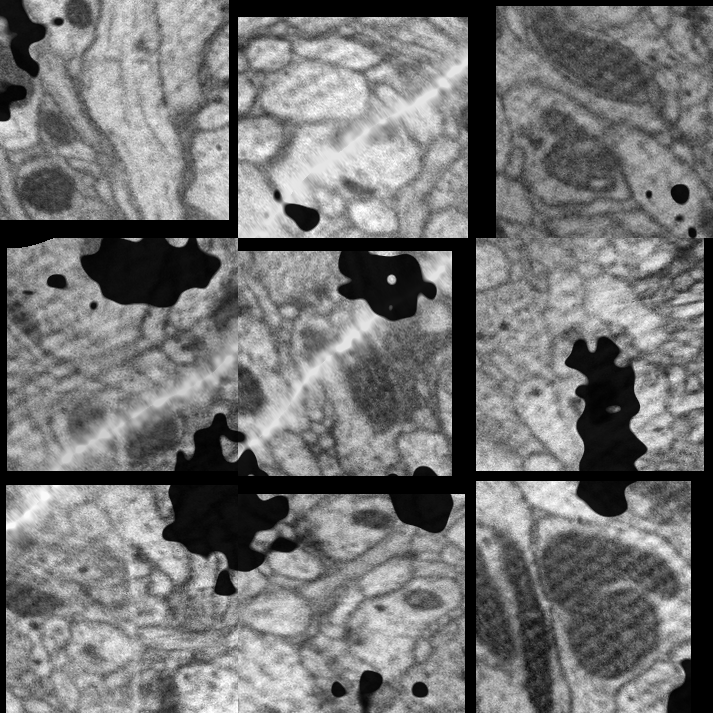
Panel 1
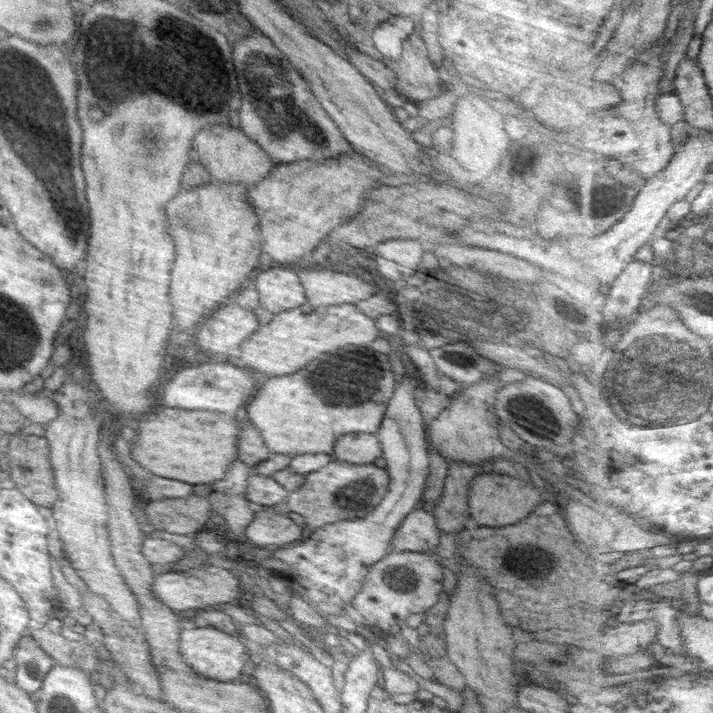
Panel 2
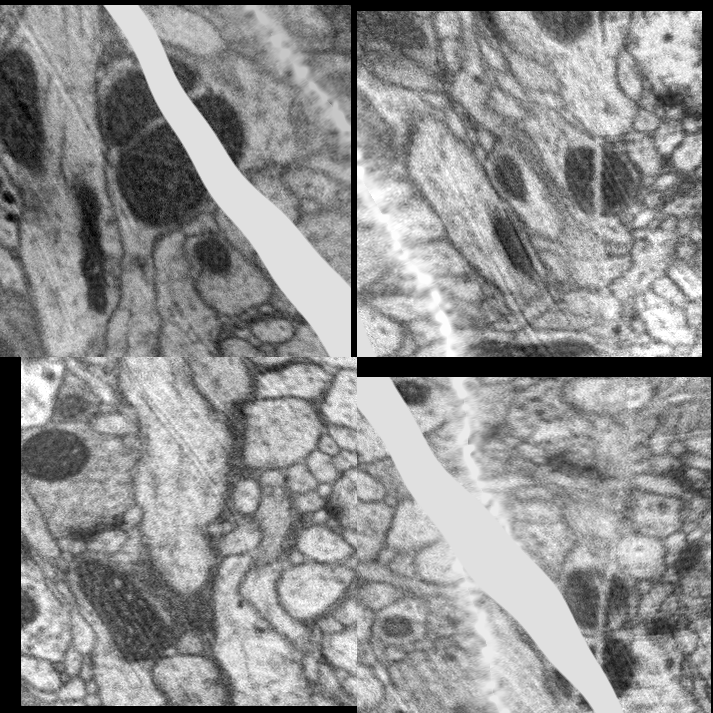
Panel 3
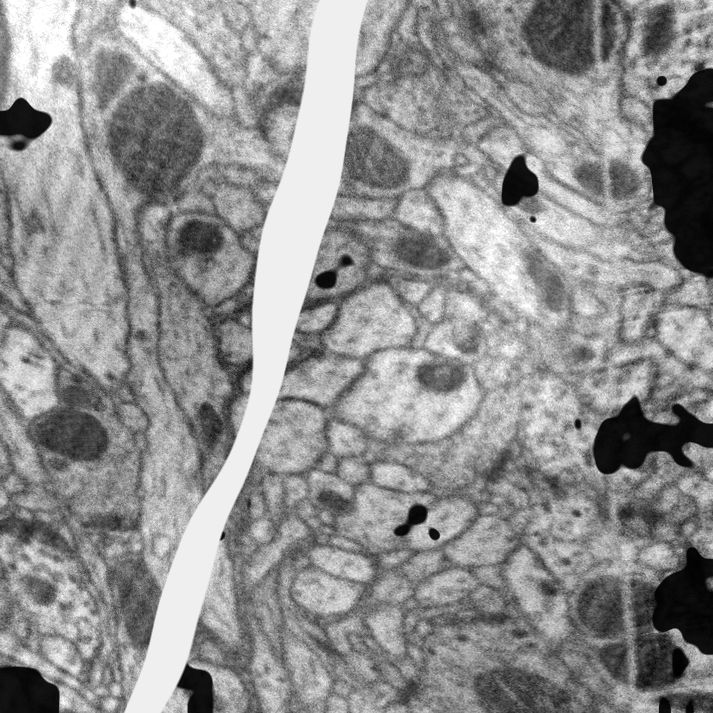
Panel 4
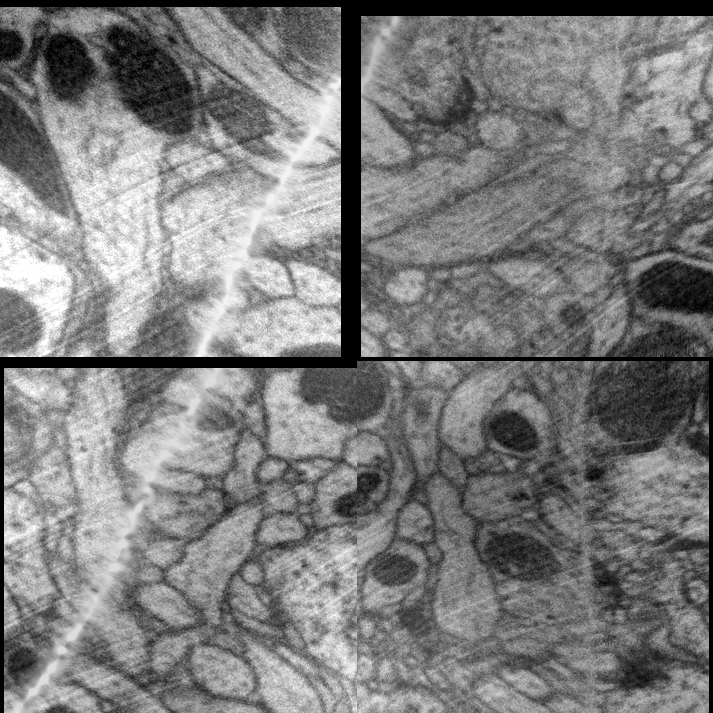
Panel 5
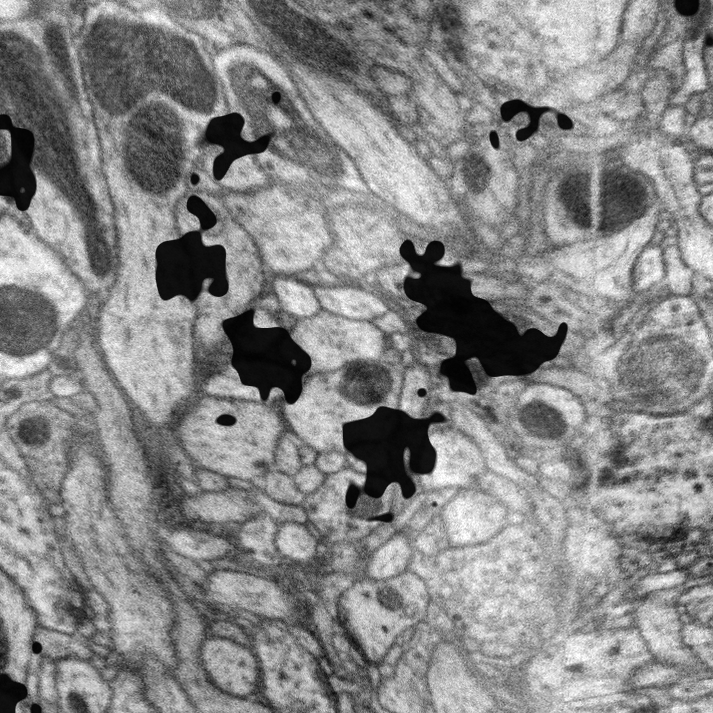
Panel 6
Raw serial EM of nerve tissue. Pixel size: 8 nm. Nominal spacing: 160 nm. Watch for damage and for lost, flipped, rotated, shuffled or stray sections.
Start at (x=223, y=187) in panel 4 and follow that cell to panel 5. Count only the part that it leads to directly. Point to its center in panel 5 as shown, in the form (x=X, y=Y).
(x=192, y=160)

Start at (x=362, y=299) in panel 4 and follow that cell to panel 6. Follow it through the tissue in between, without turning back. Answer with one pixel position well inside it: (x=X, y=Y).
(x=326, y=344)

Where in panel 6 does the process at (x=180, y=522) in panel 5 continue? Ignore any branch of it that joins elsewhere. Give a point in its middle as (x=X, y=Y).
(x=234, y=506)

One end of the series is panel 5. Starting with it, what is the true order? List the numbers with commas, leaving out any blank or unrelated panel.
5, 2, 6, 1, 3, 4

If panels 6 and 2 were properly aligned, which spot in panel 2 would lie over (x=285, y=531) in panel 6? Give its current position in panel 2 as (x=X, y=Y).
(x=270, y=525)

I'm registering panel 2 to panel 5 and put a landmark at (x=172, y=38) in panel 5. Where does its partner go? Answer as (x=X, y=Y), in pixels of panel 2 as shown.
(x=204, y=0)

